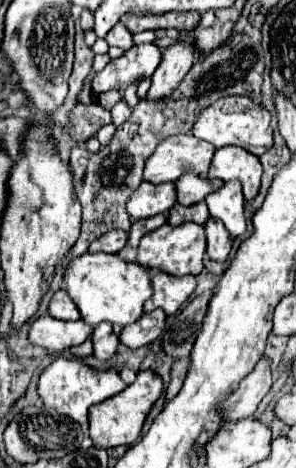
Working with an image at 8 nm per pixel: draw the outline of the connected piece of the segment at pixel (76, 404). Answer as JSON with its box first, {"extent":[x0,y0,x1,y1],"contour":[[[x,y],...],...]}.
{"extent":[39,357,127,423],"contour":[[[55,357],[41,373],[41,387],[39,387],[39,395],[43,397],[45,405],[53,407],[57,413],[67,415],[71,419],[75,419],[77,423],[87,423],[87,409],[91,405],[97,405],[109,397],[113,397],[115,393],[121,393],[127,385],[121,381],[119,373],[115,369],[107,369],[107,371],[97,371],[77,359],[63,359],[63,357]]]}

